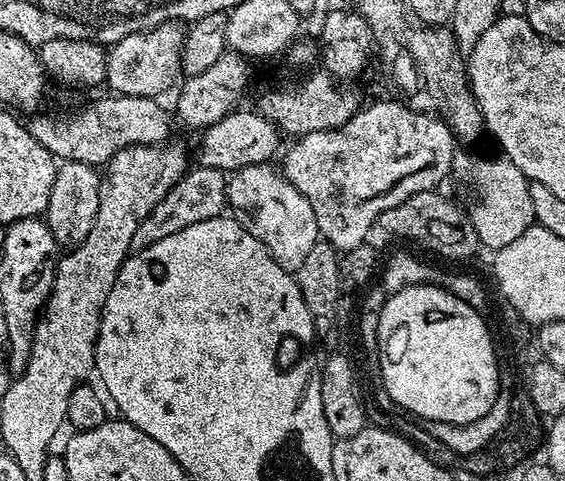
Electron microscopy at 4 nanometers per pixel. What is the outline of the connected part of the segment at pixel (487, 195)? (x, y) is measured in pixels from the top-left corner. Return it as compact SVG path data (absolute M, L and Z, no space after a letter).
M457 150L453 153L451 168L454 175L461 174L477 188L479 200L469 215L476 230L478 243L484 249L491 249L491 252L507 247L536 223L529 179L509 157L500 155L498 159L478 158L475 154Z

